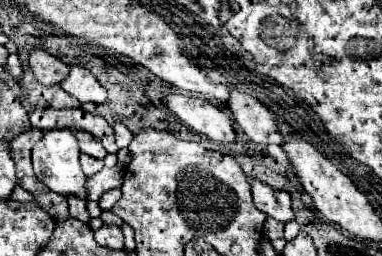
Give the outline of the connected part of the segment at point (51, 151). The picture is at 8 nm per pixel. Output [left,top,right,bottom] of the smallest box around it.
[33,129,87,197]

